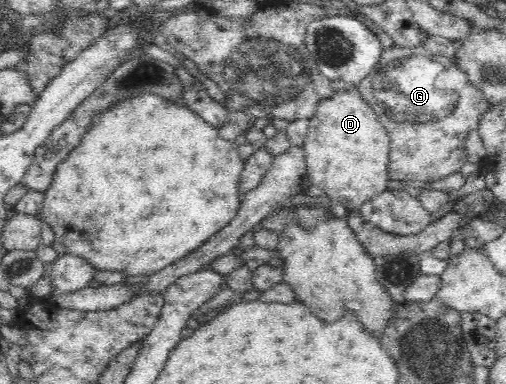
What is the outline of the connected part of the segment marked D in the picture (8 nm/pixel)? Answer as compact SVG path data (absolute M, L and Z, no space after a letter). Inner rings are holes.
M357 87L345 92L336 92L331 99L319 103L315 115L309 121L309 131L302 148L305 150L307 177L310 183L333 201L343 205L347 211L359 210L359 207L371 201L373 197L387 191L390 180L390 137L386 127L379 125L374 108L361 97Z

